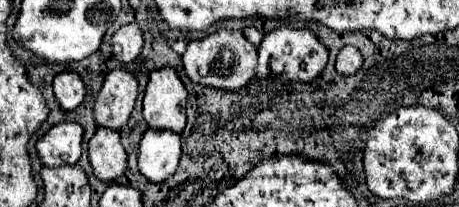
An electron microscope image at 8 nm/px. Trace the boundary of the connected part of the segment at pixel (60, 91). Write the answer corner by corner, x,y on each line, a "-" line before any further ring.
64,71
54,77
54,95
64,111
74,111
86,95
84,81
80,79
78,73

